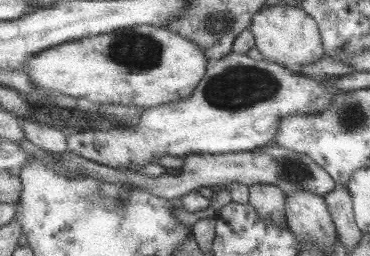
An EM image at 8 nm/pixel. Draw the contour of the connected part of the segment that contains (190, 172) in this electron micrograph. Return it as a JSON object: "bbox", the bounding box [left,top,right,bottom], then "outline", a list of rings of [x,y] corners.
{"bbox":[62,145,335,201],"outline":[[[273,145],[272,147],[260,146],[252,151],[240,151],[236,153],[210,153],[184,155],[183,164],[178,175],[160,174],[157,177],[147,177],[146,175],[130,172],[130,170],[116,169],[108,165],[96,163],[91,159],[86,159],[78,153],[69,150],[62,156],[62,163],[66,169],[72,171],[82,171],[82,175],[90,175],[93,179],[105,183],[127,184],[128,188],[143,188],[151,195],[172,201],[175,198],[182,198],[188,193],[197,191],[200,187],[212,189],[213,186],[244,184],[272,184],[278,187],[282,193],[288,195],[295,191],[308,191],[320,197],[329,193],[334,187],[335,182],[330,175],[324,171],[322,166],[316,164],[307,155],[296,153]]]}

